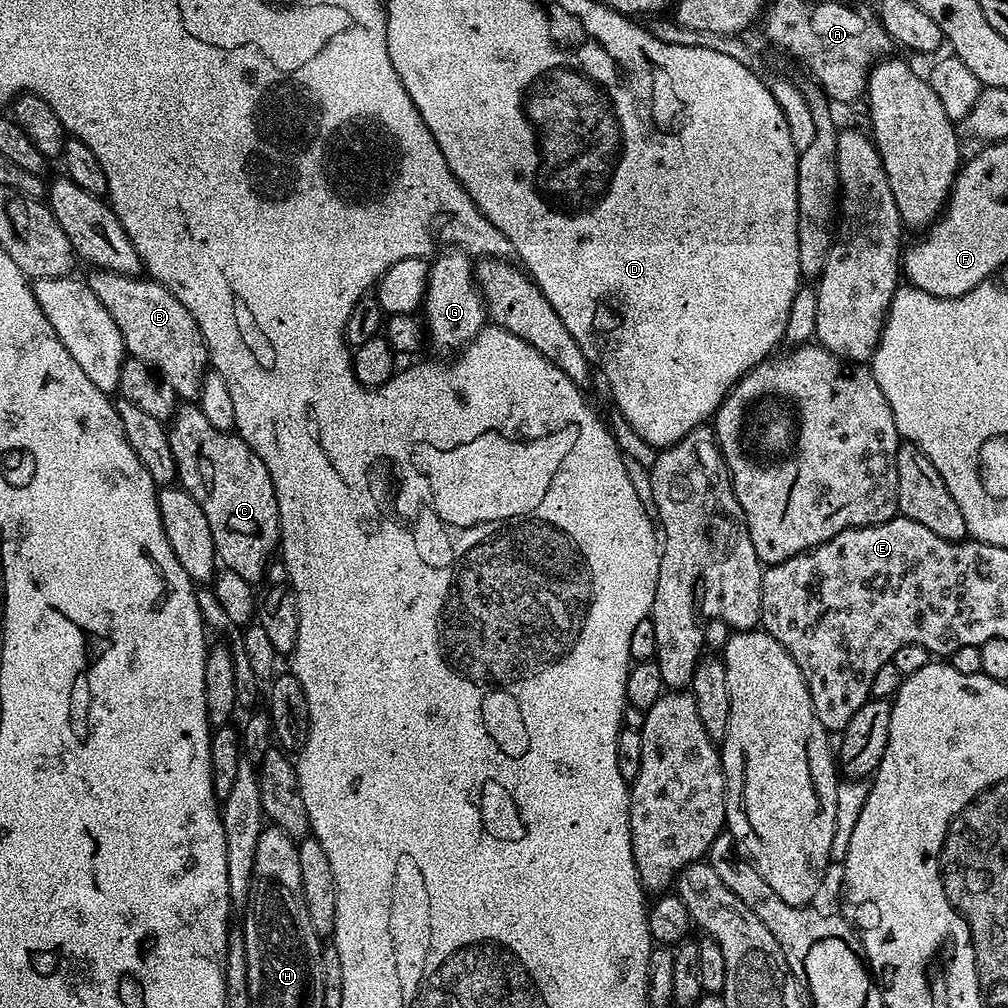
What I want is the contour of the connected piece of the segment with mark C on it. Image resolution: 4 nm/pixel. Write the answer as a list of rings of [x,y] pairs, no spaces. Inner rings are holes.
[[[192,402],[181,403],[175,409],[167,430],[179,487],[185,488],[194,502],[202,506],[202,514],[206,514],[206,522],[210,522],[210,534],[214,534],[217,561],[224,568],[234,570],[234,574],[242,574],[242,578],[253,582],[263,580],[280,543],[278,498],[266,462],[262,462],[262,458],[258,458],[258,454],[254,454],[252,447],[235,431],[223,432],[210,426],[200,407]]]

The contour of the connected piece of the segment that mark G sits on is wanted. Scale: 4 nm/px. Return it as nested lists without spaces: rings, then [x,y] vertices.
[[[444,250],[431,261],[422,319],[426,325],[427,339],[436,348],[463,349],[471,345],[472,339],[486,327],[484,298],[480,295],[480,287],[476,285],[474,260],[469,253],[463,250]]]

